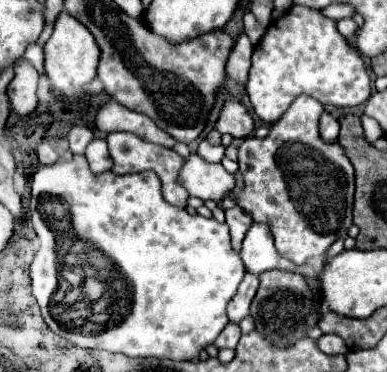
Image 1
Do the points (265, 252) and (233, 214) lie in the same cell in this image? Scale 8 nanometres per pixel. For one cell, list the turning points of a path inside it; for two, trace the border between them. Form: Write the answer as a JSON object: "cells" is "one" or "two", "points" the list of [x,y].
{"cells":"two","points":[[240,254],[243,239],[245,238],[247,231],[251,228],[251,225],[254,222]]}

